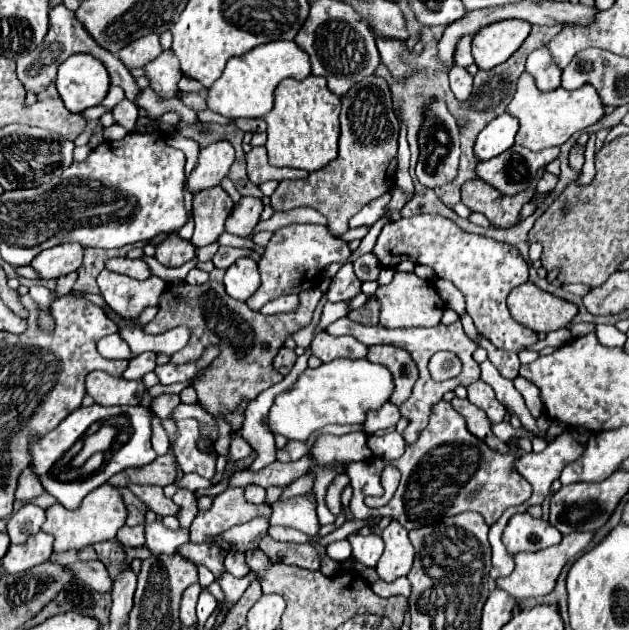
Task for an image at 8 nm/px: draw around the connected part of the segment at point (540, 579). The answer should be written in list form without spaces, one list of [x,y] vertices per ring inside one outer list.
[[[570,533],[562,539],[560,545],[556,547],[548,547],[546,551],[534,551],[534,553],[518,553],[516,555],[516,567],[508,577],[502,577],[496,581],[498,589],[504,589],[506,593],[510,593],[514,599],[528,599],[528,597],[542,597],[546,593],[550,593],[556,585],[556,579],[560,575],[560,571],[564,569],[564,565],[578,553],[582,553],[586,549],[586,545],[592,541],[594,533]]]

